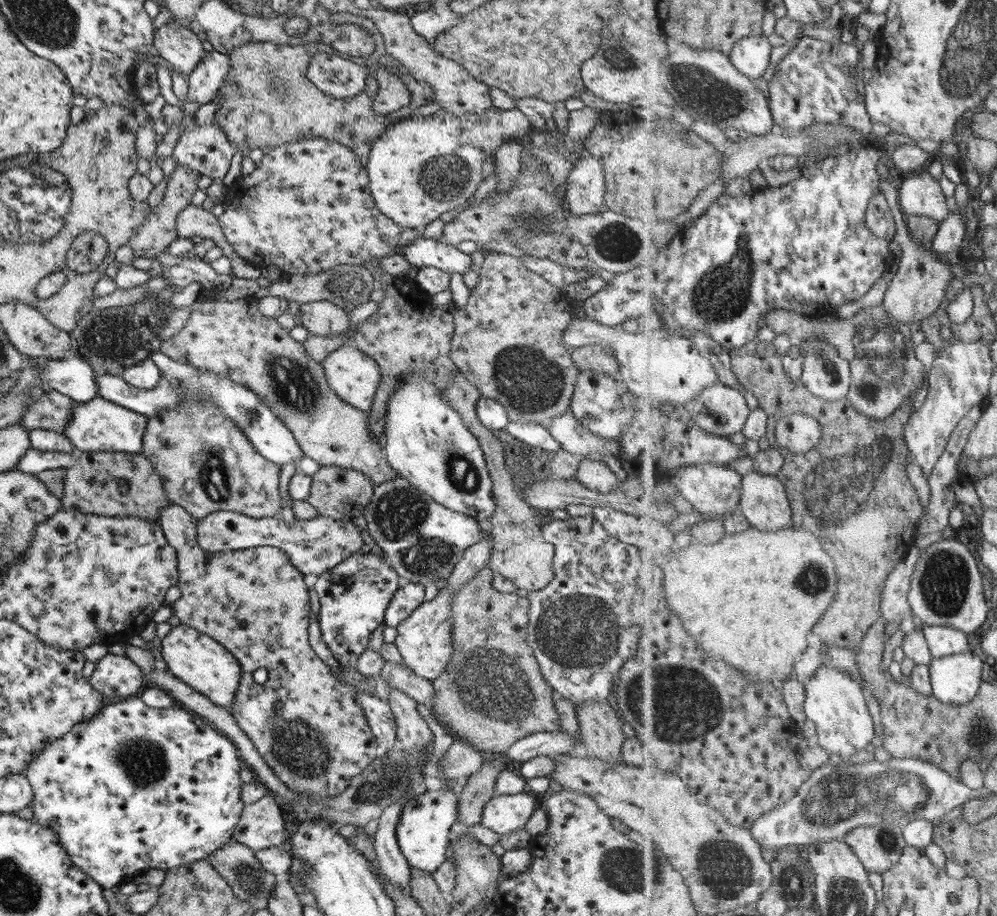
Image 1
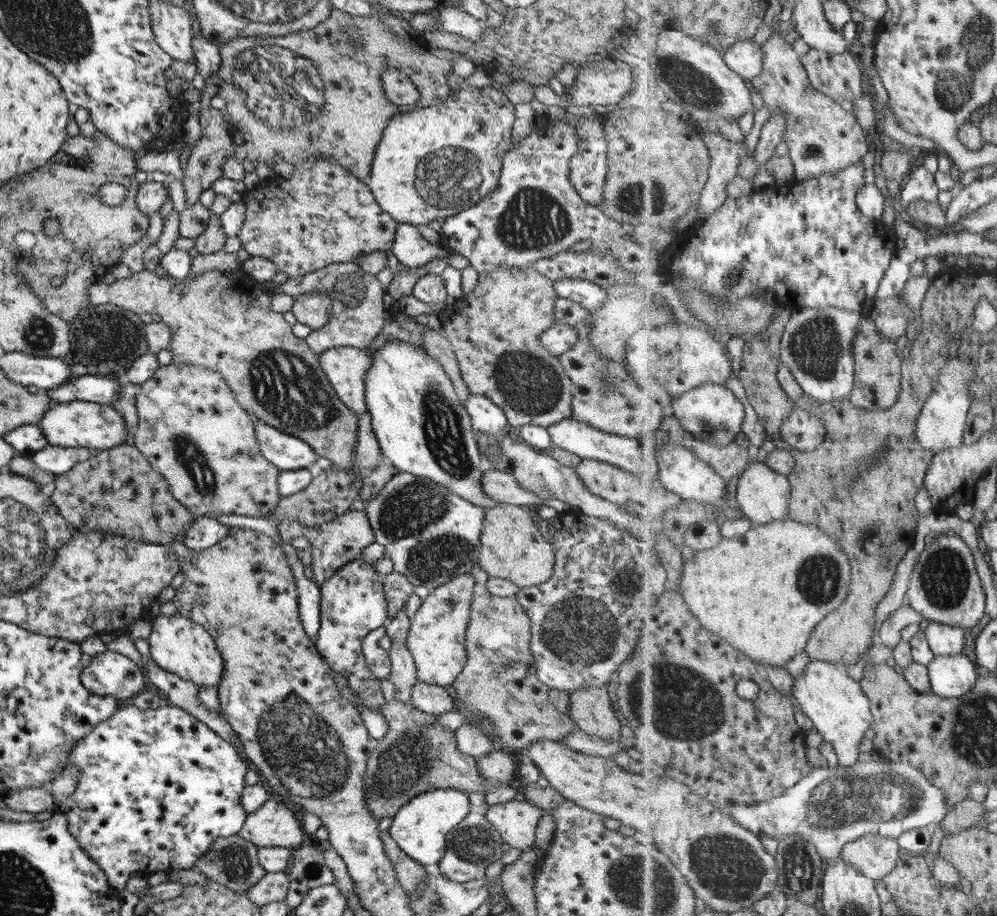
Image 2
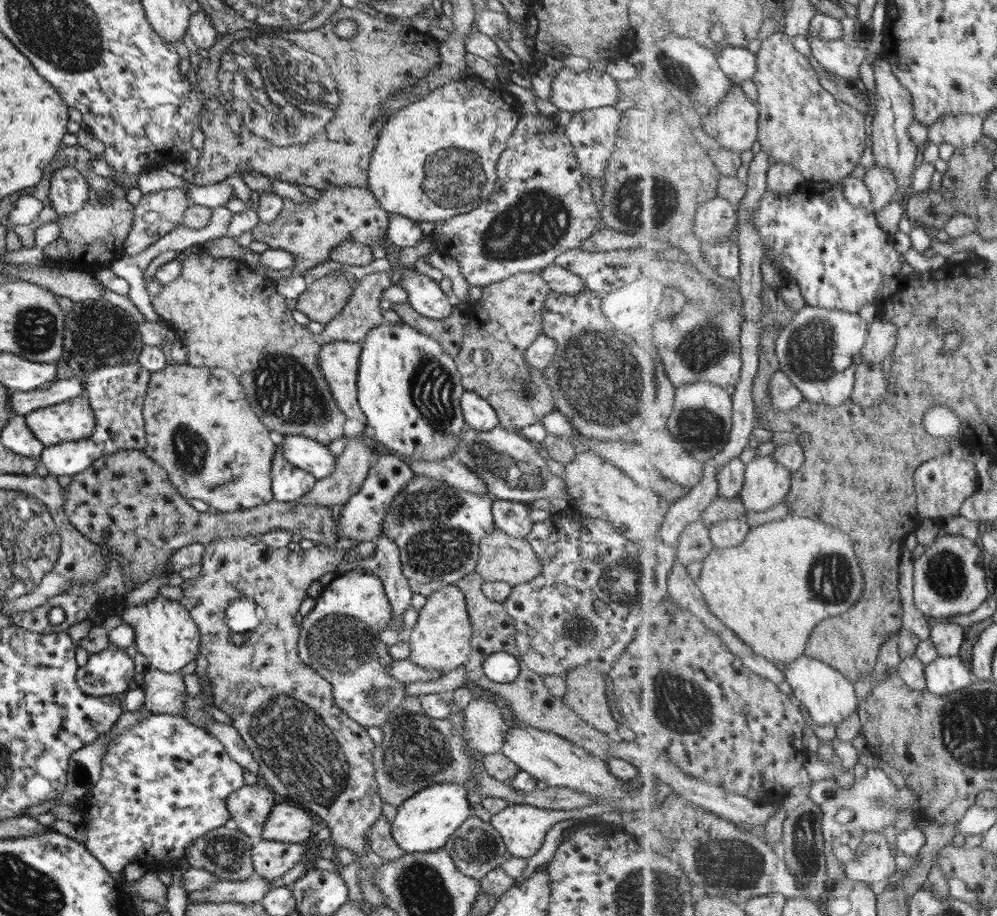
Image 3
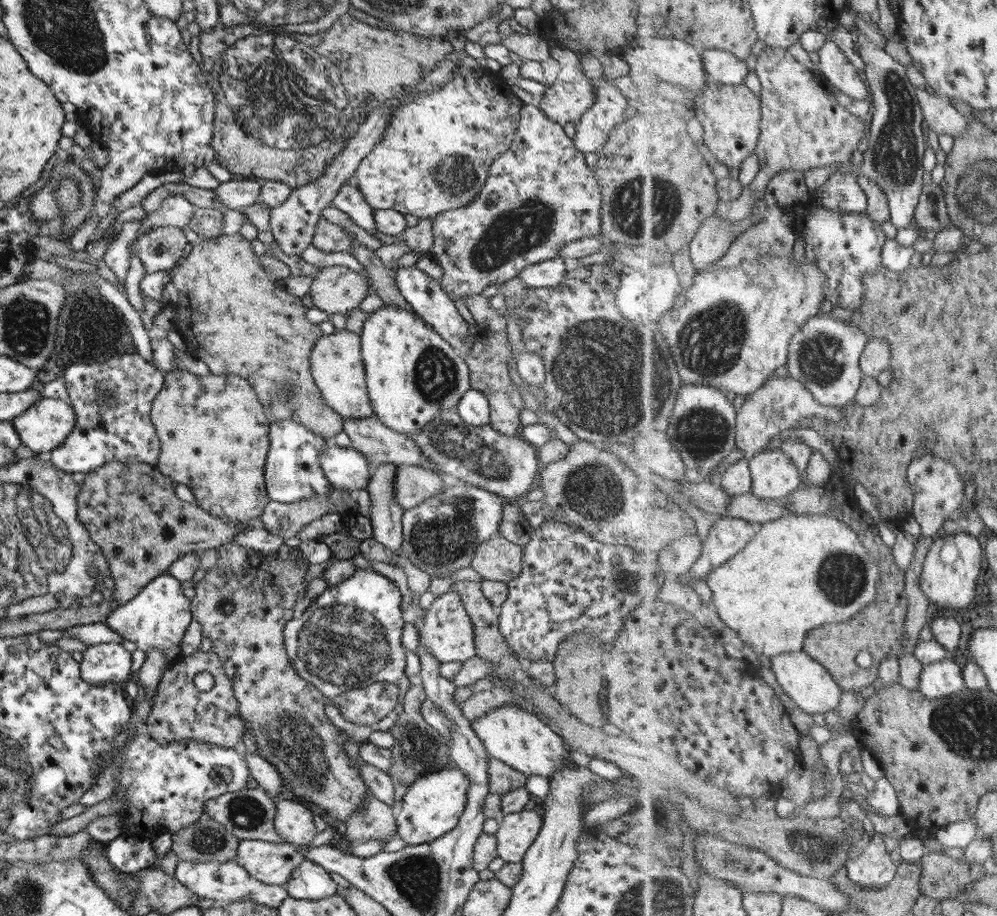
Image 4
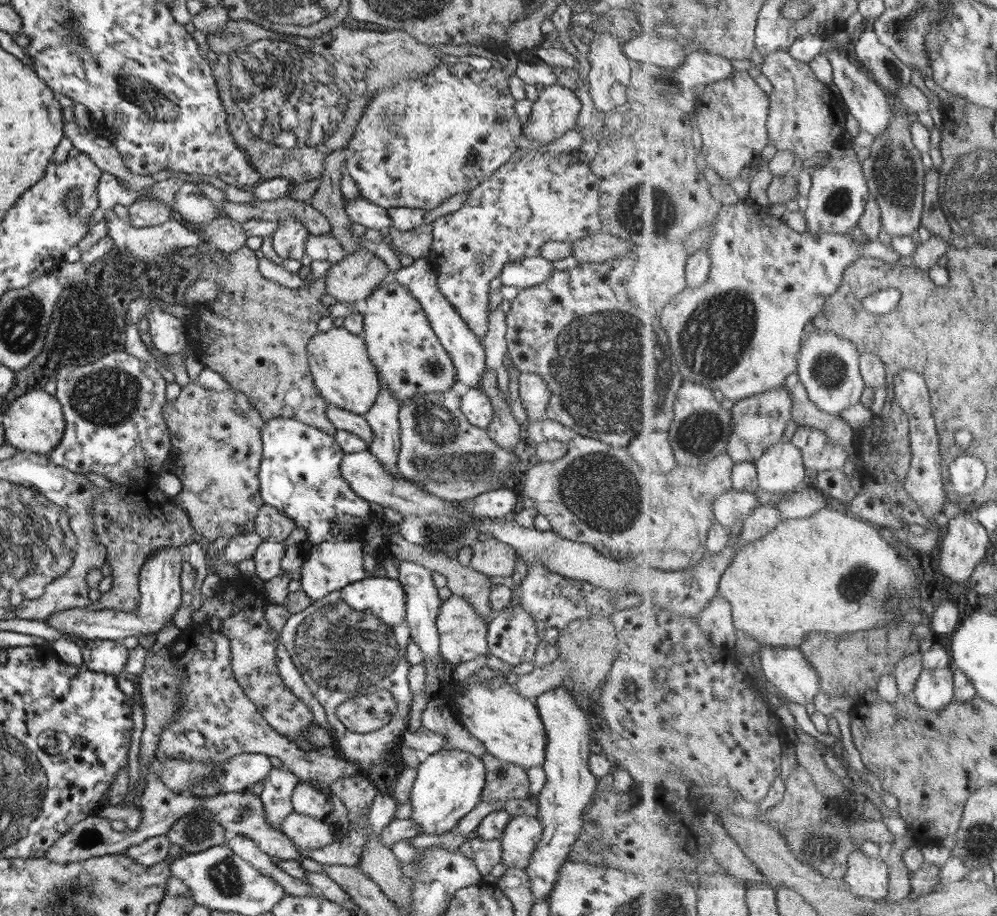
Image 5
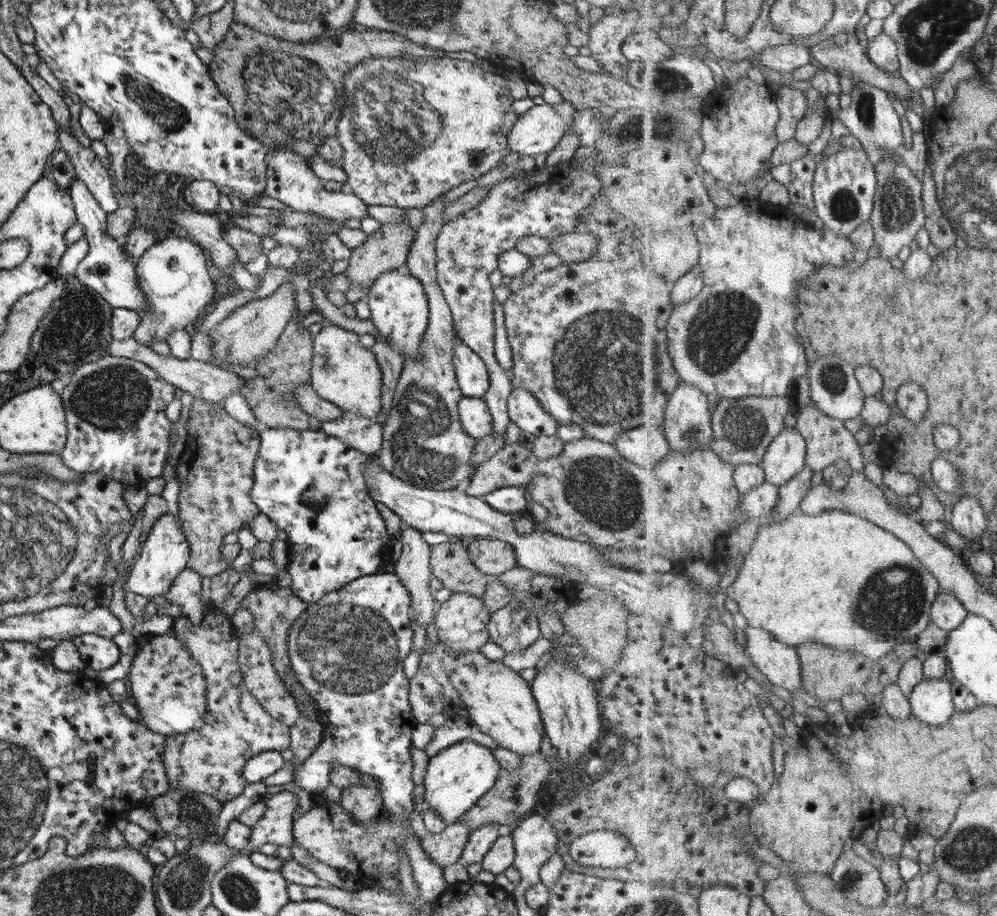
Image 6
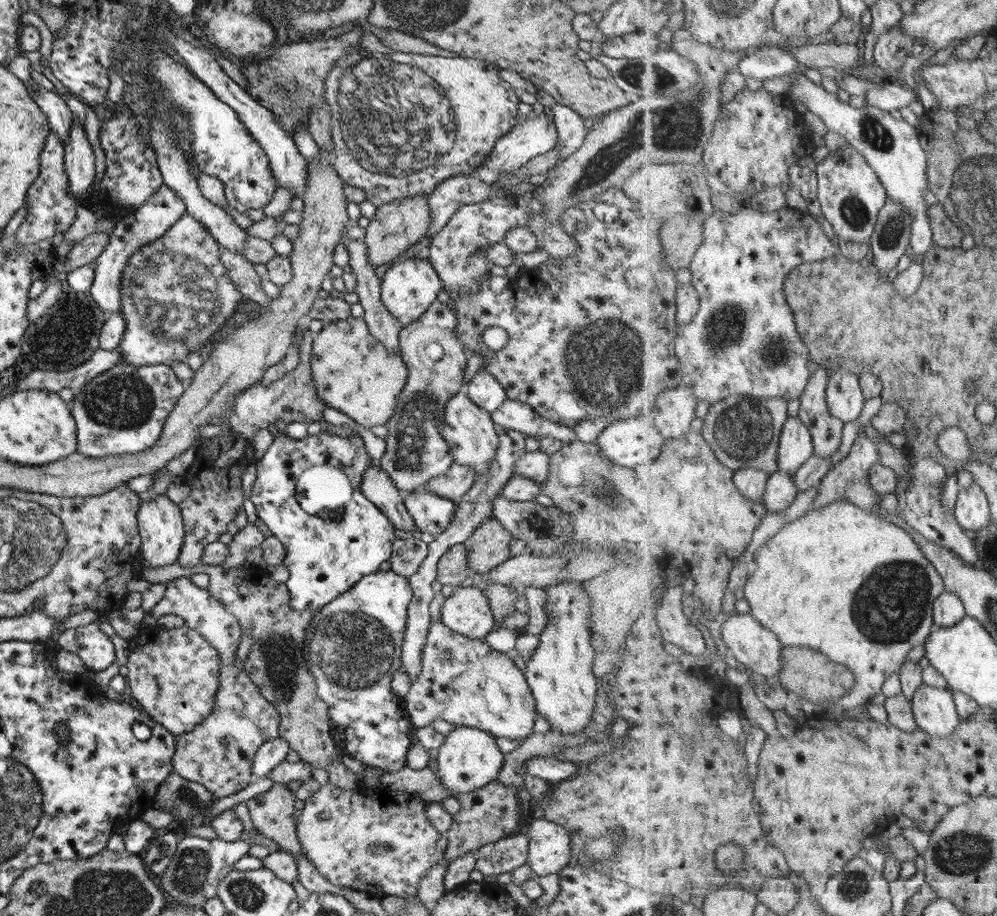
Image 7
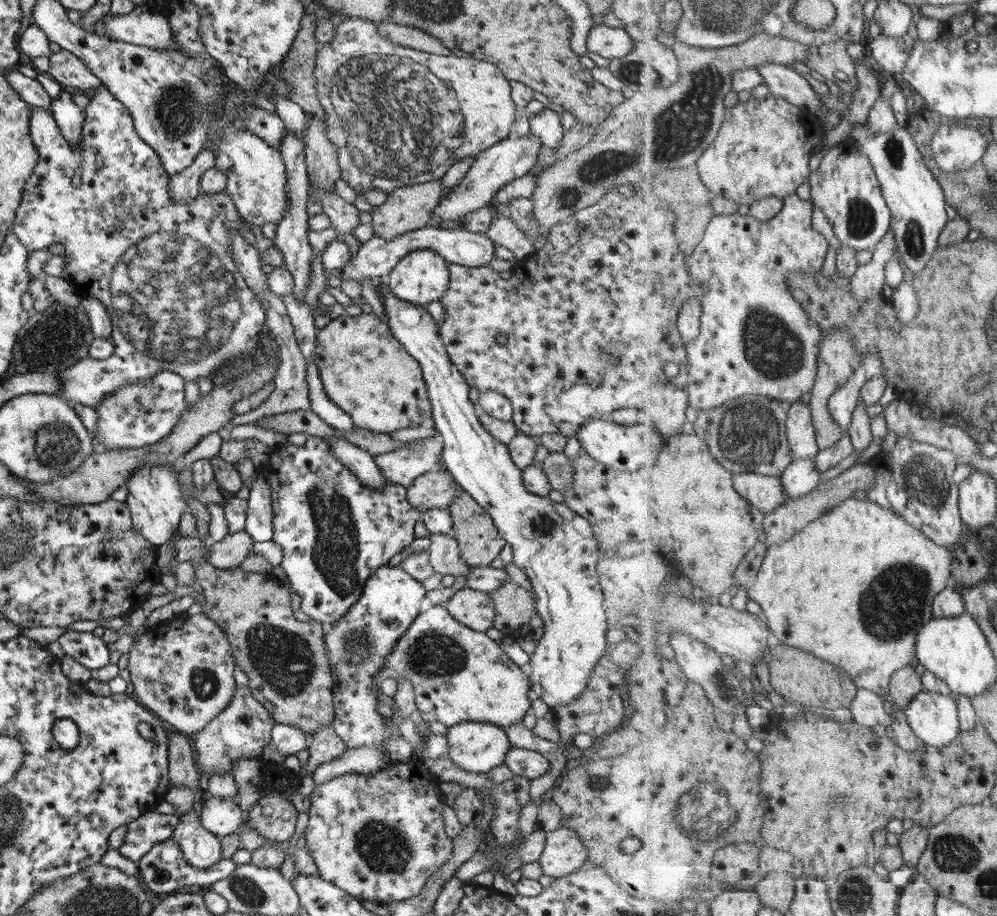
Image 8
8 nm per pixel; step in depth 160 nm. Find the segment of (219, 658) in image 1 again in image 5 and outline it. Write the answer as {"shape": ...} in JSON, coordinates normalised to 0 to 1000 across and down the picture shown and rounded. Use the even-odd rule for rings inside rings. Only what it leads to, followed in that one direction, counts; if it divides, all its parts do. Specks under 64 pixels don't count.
{"shape":[[[182,597],[157,599],[146,609],[146,612],[143,612],[138,624],[137,640],[140,646],[140,658],[137,665],[131,666],[131,668],[123,668],[107,665],[89,667],[85,664],[71,664],[71,666],[52,667],[51,672],[44,679],[55,689],[88,699],[99,698],[121,701],[129,694],[137,698],[142,694],[149,694],[149,692],[156,694],[158,688],[163,684],[174,683],[172,676],[181,660],[183,644],[180,628],[184,614]]]}

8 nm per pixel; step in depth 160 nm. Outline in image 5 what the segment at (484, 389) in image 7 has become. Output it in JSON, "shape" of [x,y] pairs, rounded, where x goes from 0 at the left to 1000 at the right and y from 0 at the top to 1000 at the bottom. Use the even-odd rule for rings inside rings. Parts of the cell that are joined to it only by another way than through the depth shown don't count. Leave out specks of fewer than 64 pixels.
{"shape":[[[415,283],[412,290],[400,293],[398,297],[391,298],[393,306],[397,306],[400,311],[404,311],[411,317],[418,330],[421,330],[422,336],[426,340],[432,360],[441,373],[441,377],[449,386],[450,393],[457,402],[455,410],[462,419],[466,419],[471,425],[478,425],[481,413],[485,407],[484,397],[485,388],[477,367],[468,358],[468,355],[462,349],[457,338],[446,328],[446,324],[440,319],[438,307],[434,301],[433,293],[430,291],[428,284]]]}

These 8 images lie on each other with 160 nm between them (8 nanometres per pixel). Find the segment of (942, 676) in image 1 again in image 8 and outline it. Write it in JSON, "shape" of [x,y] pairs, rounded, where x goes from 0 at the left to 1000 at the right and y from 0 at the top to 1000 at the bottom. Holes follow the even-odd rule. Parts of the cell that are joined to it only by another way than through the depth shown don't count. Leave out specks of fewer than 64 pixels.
{"shape":[[[926,753],[907,774],[924,811],[943,817],[953,813],[964,800],[960,760]]]}

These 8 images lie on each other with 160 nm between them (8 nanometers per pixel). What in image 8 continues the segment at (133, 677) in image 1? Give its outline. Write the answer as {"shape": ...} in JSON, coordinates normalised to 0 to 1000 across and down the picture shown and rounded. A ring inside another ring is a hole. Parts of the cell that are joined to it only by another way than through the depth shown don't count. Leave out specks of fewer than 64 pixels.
{"shape":[[[65,689],[57,697],[63,715],[78,723],[89,733],[103,729],[108,723],[107,703],[92,690]]]}

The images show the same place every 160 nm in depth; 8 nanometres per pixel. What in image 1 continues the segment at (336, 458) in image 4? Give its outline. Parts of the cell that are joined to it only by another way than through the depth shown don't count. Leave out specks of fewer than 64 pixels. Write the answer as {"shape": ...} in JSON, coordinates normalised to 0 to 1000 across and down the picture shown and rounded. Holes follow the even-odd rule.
{"shape":[[[161,383],[151,386],[150,392],[161,406],[158,418],[153,424],[149,426],[138,425],[129,421],[121,412],[97,409],[96,432],[147,456],[161,452],[161,450],[168,450],[168,448],[176,448],[178,439],[192,425],[196,425],[202,427],[203,431],[206,431],[213,439],[216,450],[224,452],[226,459],[239,465],[241,472],[249,478],[253,488],[265,501],[282,510],[284,507],[290,507],[290,504],[298,507],[303,500],[302,490],[288,466],[276,455],[272,448],[268,448],[268,444],[262,441],[256,430],[248,426],[246,421],[240,421],[229,413],[219,410],[211,404],[201,404],[201,402],[195,402],[195,400],[185,397],[185,395],[176,395],[168,391],[168,388]]]}

